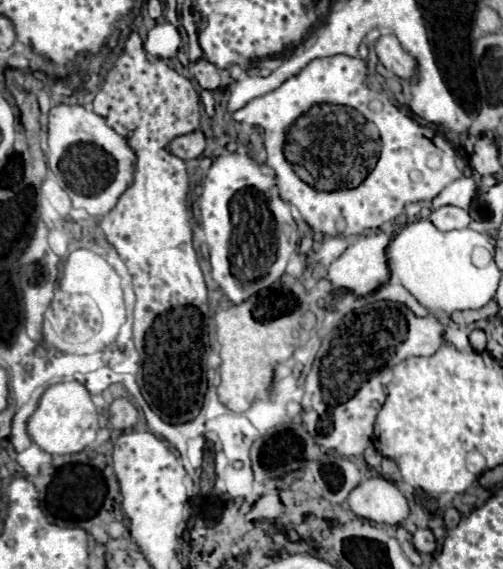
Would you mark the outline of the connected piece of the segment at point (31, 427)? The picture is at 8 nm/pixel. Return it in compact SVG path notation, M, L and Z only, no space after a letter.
M66 381L66 383L56 383L48 387L40 399L38 409L28 421L28 433L32 441L52 455L80 453L82 449L94 443L96 431L98 431L96 405L88 389L78 381Z

